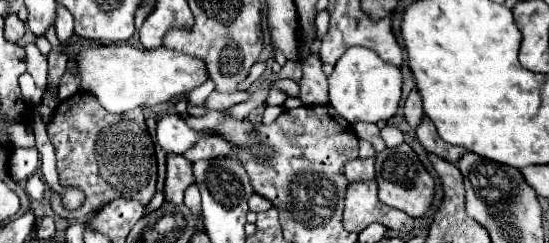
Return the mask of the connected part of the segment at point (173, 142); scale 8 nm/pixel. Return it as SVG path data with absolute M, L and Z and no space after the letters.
M165 115L157 123L157 141L169 153L185 153L201 135L203 131L191 129L179 115Z

